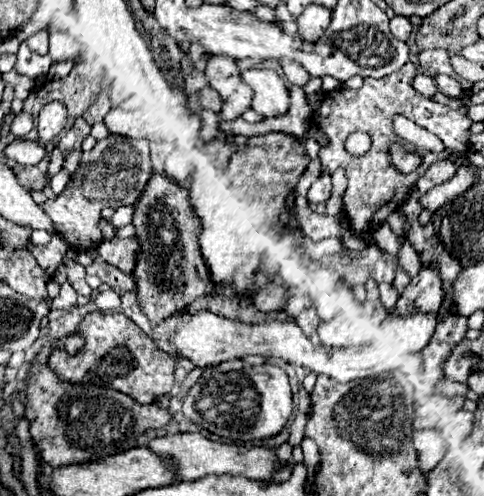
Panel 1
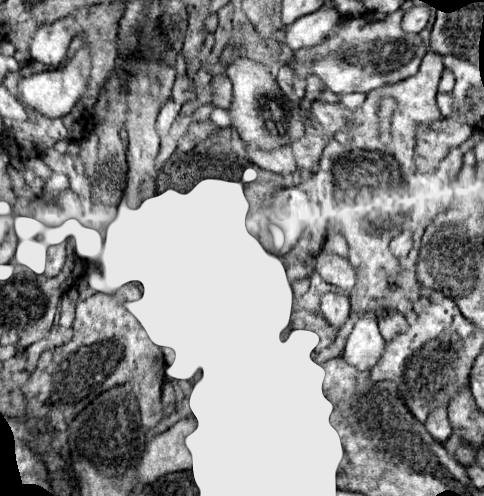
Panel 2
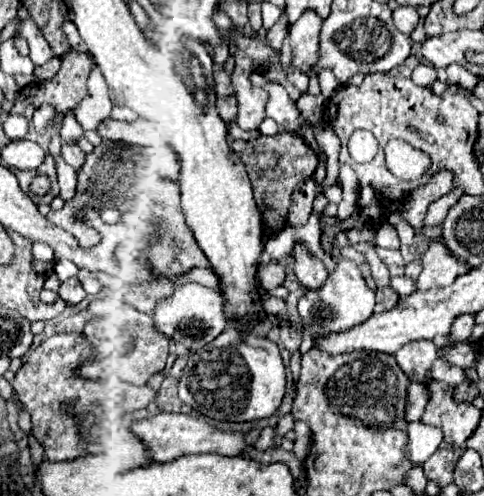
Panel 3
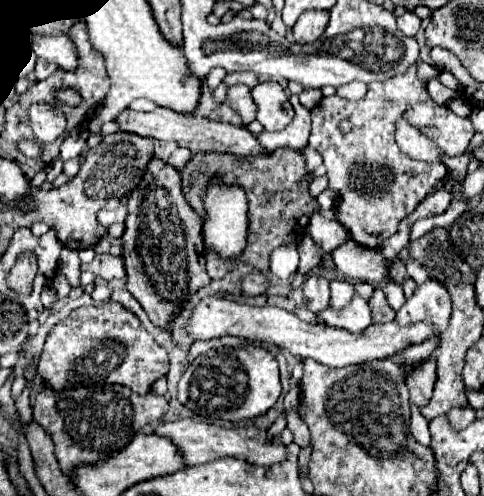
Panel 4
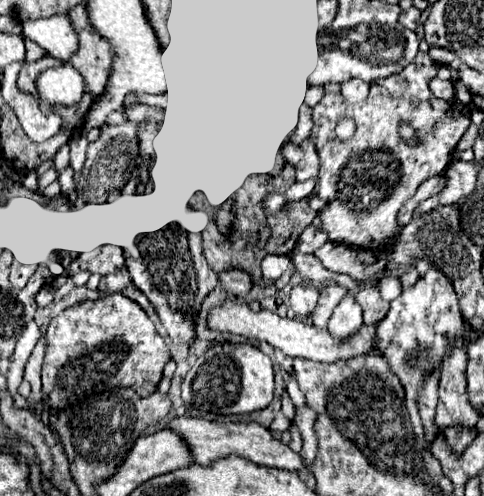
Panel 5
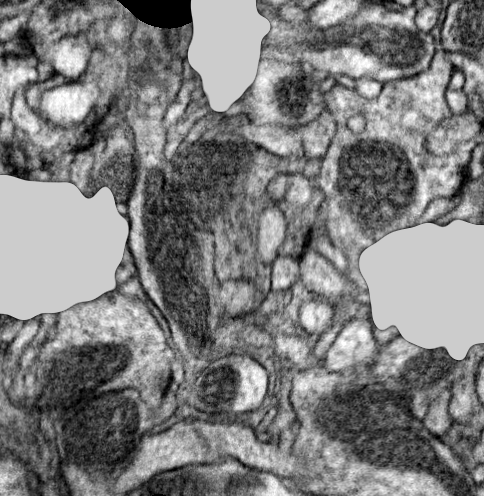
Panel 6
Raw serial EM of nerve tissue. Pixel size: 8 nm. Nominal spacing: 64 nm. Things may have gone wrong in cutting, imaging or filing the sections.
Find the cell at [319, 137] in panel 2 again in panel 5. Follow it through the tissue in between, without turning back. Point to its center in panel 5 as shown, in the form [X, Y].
[305, 157]

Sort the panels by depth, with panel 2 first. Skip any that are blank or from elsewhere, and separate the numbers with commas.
2, 6, 5, 4, 1, 3

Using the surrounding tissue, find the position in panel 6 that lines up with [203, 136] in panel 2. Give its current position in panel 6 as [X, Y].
[210, 126]

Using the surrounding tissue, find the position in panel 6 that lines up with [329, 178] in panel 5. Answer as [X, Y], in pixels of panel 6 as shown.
[337, 160]

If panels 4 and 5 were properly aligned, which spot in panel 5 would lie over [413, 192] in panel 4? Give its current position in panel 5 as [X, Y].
[411, 181]

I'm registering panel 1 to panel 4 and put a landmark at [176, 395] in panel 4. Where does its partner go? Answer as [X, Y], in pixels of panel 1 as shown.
[184, 408]

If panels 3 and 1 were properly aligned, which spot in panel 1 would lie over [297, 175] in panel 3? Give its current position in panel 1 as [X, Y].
[284, 173]

